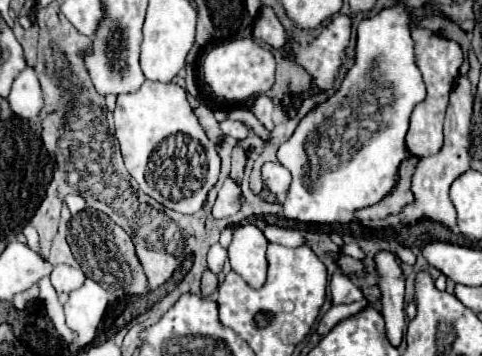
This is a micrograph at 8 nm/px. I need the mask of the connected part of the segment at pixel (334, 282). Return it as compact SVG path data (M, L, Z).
M335 272L335 274L331 276L329 288L331 288L333 304L341 304L341 302L351 304L351 302L357 302L357 300L363 298L359 286L355 286L355 284L351 282L351 278L345 276L343 272Z

